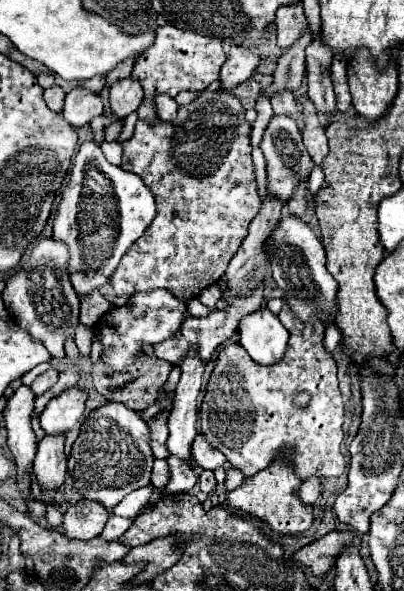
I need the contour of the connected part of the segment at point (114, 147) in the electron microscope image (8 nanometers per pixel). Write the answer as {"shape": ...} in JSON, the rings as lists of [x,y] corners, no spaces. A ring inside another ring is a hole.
{"shape":[[[102,142],[100,144],[100,148],[102,148],[102,152],[104,152],[104,156],[112,162],[112,164],[120,164],[120,160],[122,160],[122,144],[120,142]]]}

